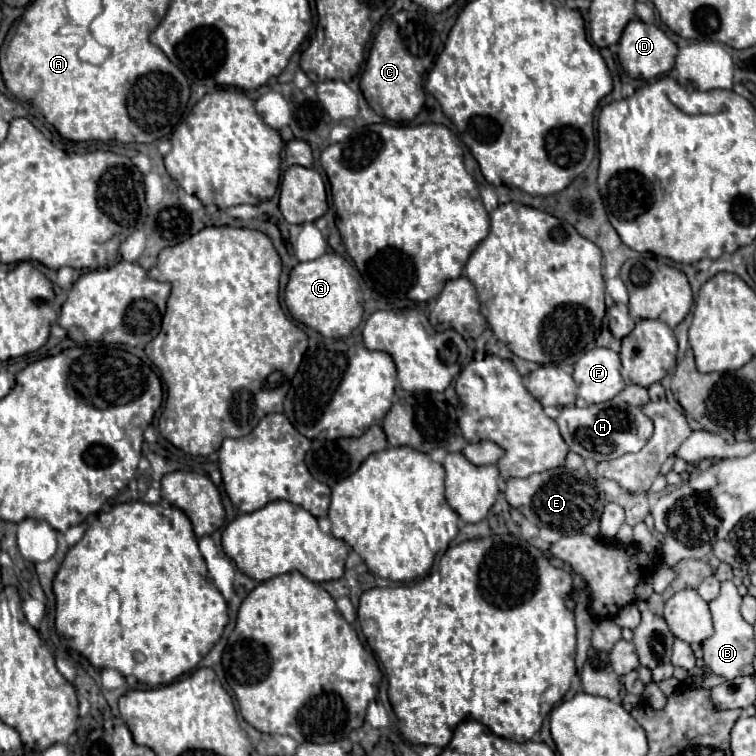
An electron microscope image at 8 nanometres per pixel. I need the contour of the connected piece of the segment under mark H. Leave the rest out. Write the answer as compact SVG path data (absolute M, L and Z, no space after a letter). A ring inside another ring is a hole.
M618 396L612 398L612 402L590 404L588 408L566 406L562 408L556 422L560 426L560 434L564 442L572 452L580 454L582 458L592 458L598 462L614 460L628 452L642 450L654 432L654 424L650 422L650 418L642 414L640 408L622 402Z

